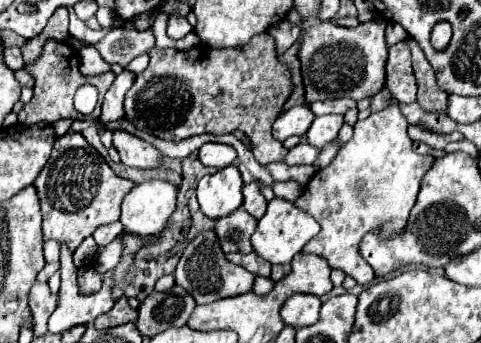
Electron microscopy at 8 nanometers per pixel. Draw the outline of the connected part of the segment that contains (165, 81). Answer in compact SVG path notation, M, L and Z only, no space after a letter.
M260 33L240 49L212 49L208 45L194 47L190 51L178 49L152 49L148 67L136 75L134 85L126 93L124 111L138 129L150 131L160 139L180 141L202 133L232 133L242 131L252 139L254 157L266 165L270 161L284 161L288 149L272 137L272 123L280 115L284 103L292 95L290 69L282 63L274 49L274 39L268 33Z

